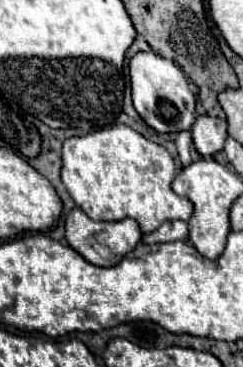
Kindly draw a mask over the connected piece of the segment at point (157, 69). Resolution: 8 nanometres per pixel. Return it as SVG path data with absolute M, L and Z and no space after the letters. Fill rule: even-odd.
M153 51L137 53L129 59L129 75L131 75L131 97L133 97L135 111L149 127L153 127L157 133L177 133L177 131L191 129L195 121L195 95L187 85L183 70L175 61L159 57Z

